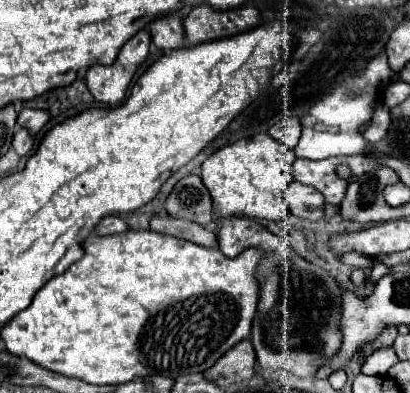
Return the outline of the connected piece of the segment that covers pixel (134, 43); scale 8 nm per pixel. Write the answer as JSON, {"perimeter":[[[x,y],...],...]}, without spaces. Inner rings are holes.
{"perimeter":[[[140,30],[118,52],[114,64],[94,64],[86,72],[86,84],[98,102],[118,104],[124,100],[128,84],[136,68],[146,60],[150,48],[150,32]]]}

